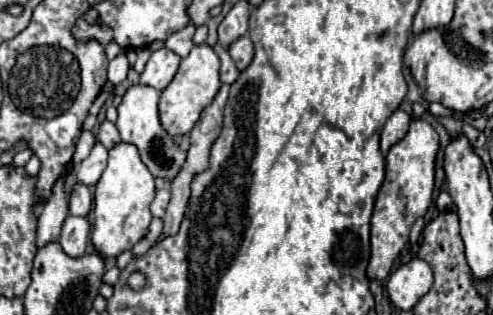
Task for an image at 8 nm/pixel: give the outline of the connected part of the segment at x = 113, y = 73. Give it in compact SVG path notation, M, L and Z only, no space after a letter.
M122 51L118 57L114 57L114 59L110 61L110 67L108 67L108 81L114 83L114 85L118 85L120 81L126 79L128 69L130 69L128 57L126 57L126 53Z

